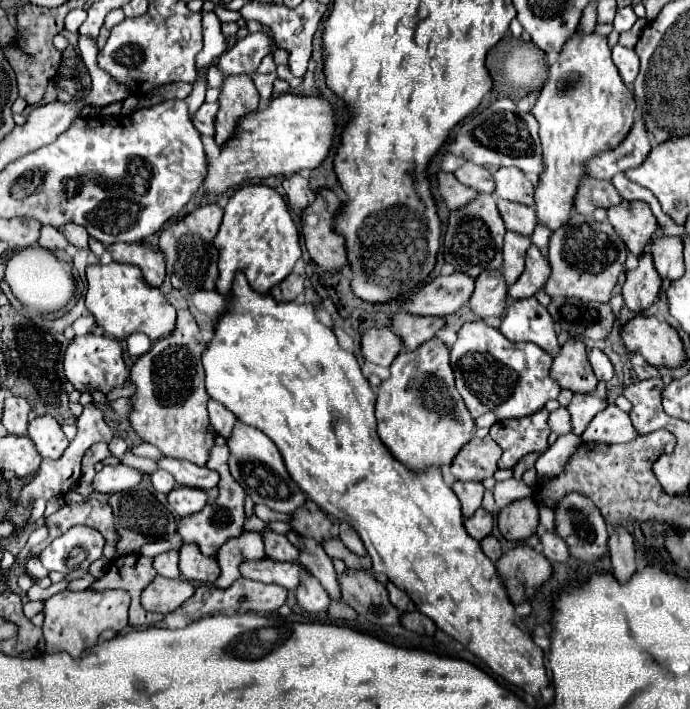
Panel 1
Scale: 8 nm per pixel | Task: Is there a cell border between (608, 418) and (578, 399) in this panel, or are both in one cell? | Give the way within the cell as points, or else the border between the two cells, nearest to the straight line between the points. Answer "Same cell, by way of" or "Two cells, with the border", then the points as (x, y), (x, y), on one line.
Two cells, with the border (581, 437), (581, 434), (589, 427), (593, 418), (608, 406), (609, 401)

